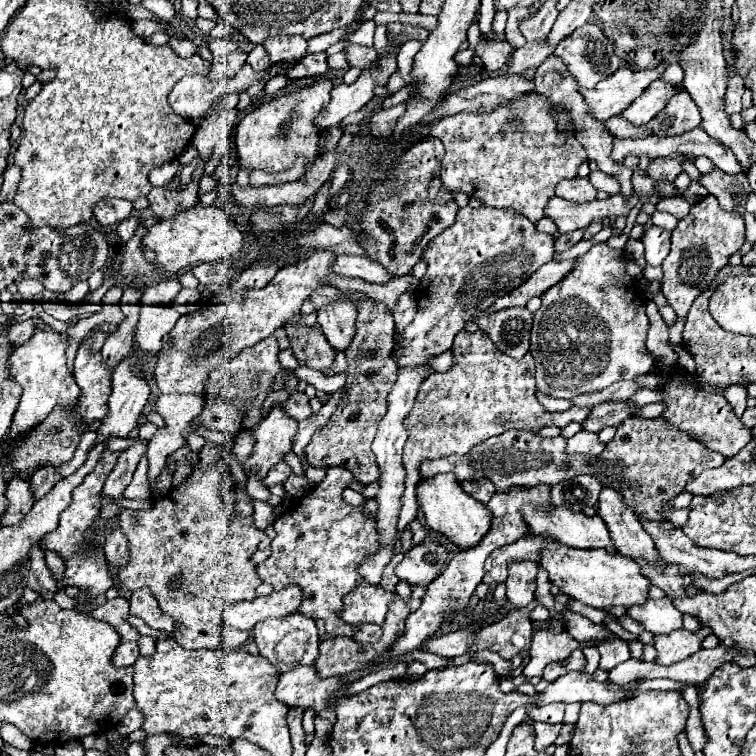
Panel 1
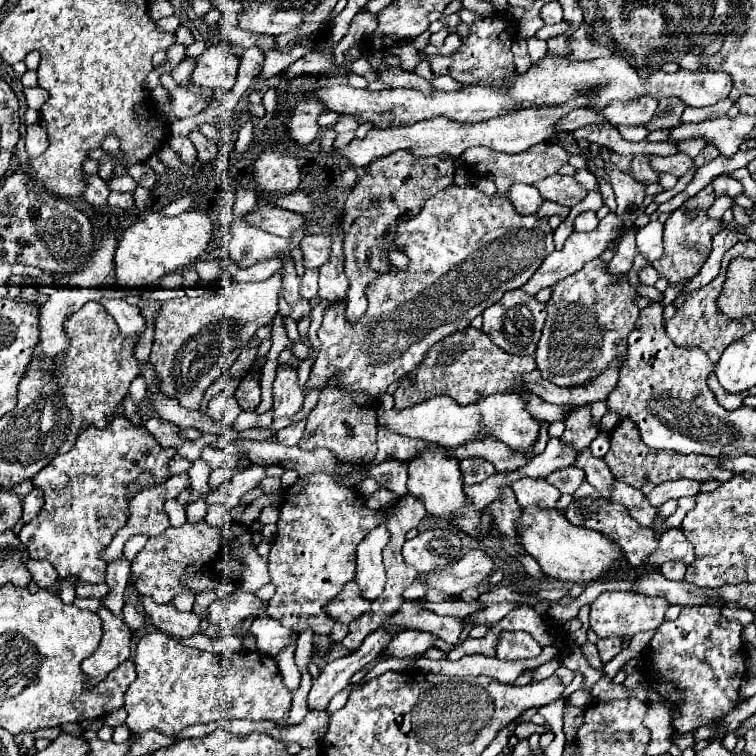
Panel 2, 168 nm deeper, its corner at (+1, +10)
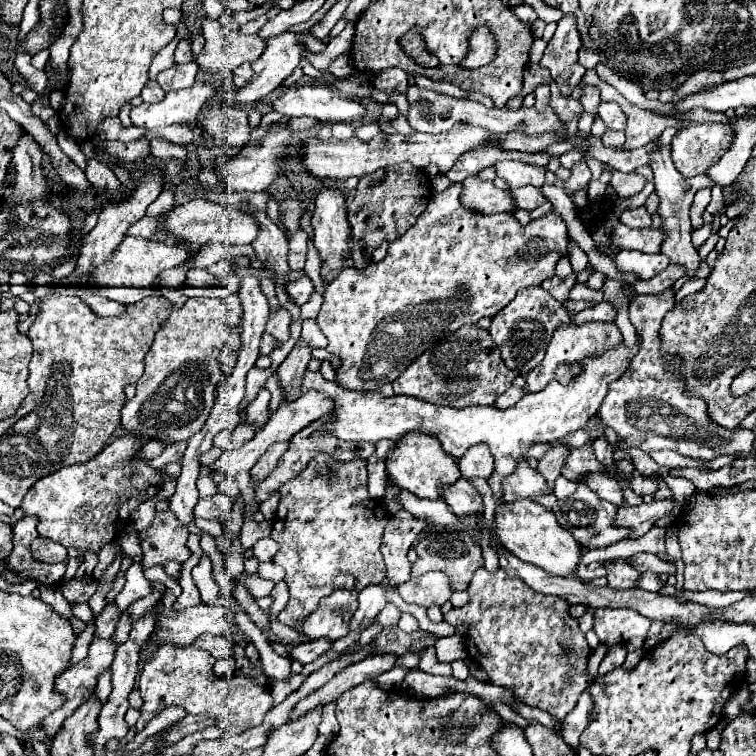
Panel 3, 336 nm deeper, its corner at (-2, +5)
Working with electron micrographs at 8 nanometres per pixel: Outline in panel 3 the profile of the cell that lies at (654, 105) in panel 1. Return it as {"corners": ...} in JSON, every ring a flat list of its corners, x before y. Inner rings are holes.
{"corners":[[602,103,598,109,598,115,608,125,608,129,614,129,614,131,626,129,626,115,622,113,618,103]]}

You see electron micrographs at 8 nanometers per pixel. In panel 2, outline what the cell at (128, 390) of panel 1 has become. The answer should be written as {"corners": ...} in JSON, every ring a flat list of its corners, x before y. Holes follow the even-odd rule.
{"corners":[[119,416,115,422,111,422,109,428,103,430,85,430,79,436,79,442,75,442,73,450,67,454,61,454,55,458,55,462,49,462,31,482,35,488,43,490,45,504,35,520,23,526,19,540,29,550,29,558,33,560,47,560,53,564,53,568,59,572,59,578,65,576,79,576,83,582,101,584,105,578,107,564,99,558,99,552,109,546,111,538,119,528,125,526,129,518,129,500,135,496,135,492,127,490,129,484,133,484,139,474,151,472,155,476,155,484,167,482,171,478,169,474,169,460,177,454,175,448,161,448,157,440,147,432,145,426,131,424,129,418]]}

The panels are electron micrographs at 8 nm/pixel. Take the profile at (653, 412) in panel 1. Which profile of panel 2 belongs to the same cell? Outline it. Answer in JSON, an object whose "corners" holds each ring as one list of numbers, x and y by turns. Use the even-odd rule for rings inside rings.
{"corners":[[607,412,601,419,600,432,610,434,619,424,620,418,618,414]]}

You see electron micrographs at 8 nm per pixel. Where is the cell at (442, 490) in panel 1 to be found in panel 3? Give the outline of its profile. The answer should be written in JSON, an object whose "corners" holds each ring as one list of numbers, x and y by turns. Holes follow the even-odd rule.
{"corners":[[412,431,404,435,402,441,398,441,396,449,386,459,386,473,398,487,408,489,416,497,424,499,438,499,438,491,442,491,442,487,450,487,450,483,456,483,460,479,456,459,452,455,446,455,438,439,418,431]]}

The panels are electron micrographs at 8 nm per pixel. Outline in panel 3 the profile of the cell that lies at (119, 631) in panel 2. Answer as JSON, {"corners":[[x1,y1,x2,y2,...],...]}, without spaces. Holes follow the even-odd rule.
{"corners":[[92,639,92,643,90,643,90,651,88,651,88,657,82,659,80,663,76,663,74,667,66,669,66,671,58,677,54,689,60,691,60,693,64,693,68,699,66,699,66,703,64,703,58,711,54,711,54,713,50,715,50,719,44,719,46,723,44,723,42,729,46,731,46,735,48,735,50,739,60,731,64,719,70,717,70,715,72,715,82,703,86,703,86,701,92,697,92,693,96,691,98,677,100,677,104,671,110,671,110,663,112,663,112,657,114,657,114,651,116,651,116,649,118,649,118,643,114,643,112,639]]}

